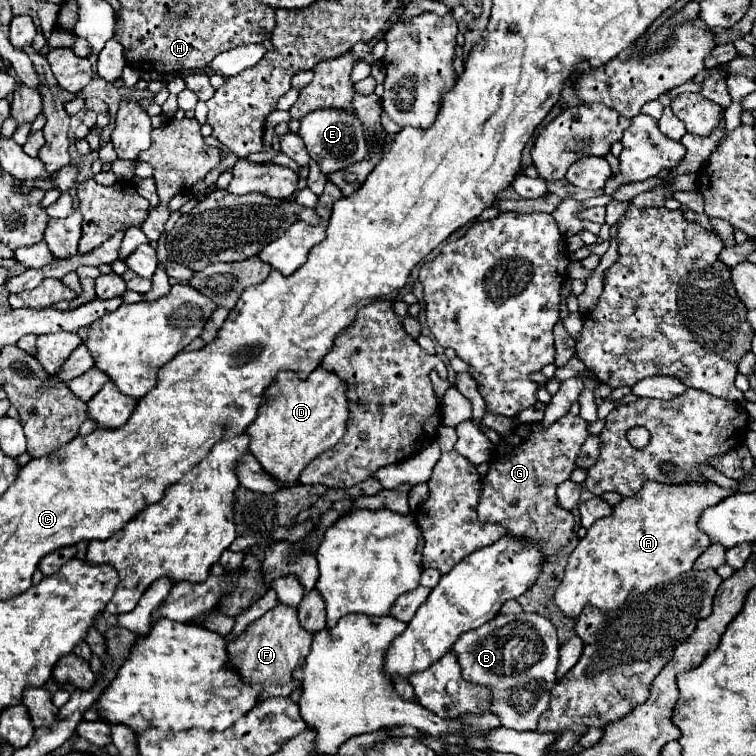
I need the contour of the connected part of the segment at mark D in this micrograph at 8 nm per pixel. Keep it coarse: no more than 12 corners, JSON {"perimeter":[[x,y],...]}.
{"perimeter":[[317,367],[269,387],[249,451],[279,487],[343,437],[345,385]]}

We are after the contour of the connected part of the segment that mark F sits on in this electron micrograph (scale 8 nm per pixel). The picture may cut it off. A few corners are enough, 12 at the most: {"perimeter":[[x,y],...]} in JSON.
{"perimeter":[[277,603],[227,645],[227,667],[263,687],[259,701],[301,687],[313,635]]}

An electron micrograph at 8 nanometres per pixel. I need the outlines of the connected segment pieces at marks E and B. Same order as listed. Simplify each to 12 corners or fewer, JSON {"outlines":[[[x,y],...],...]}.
{"outlines":[[[317,109],[299,135],[325,175],[367,157],[351,111]],[[537,613],[497,615],[453,643],[491,687],[501,727],[535,731],[559,641]]]}

